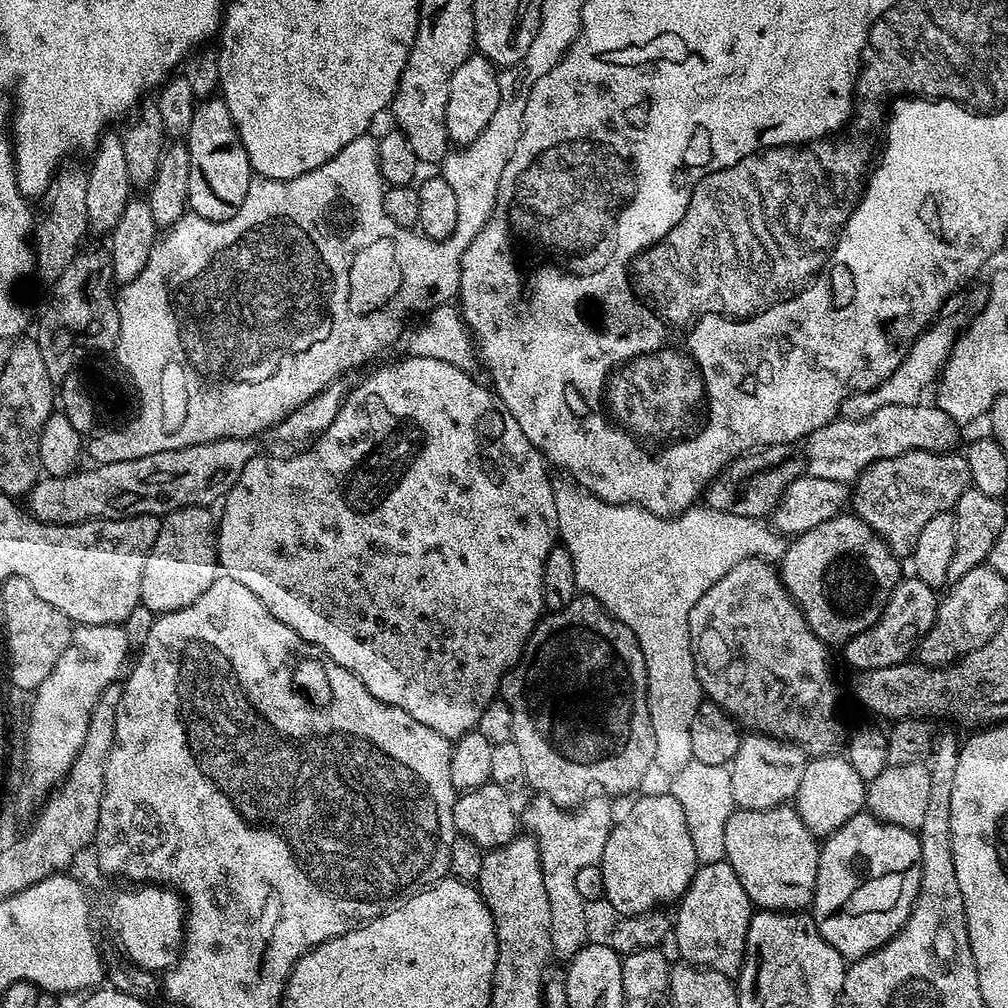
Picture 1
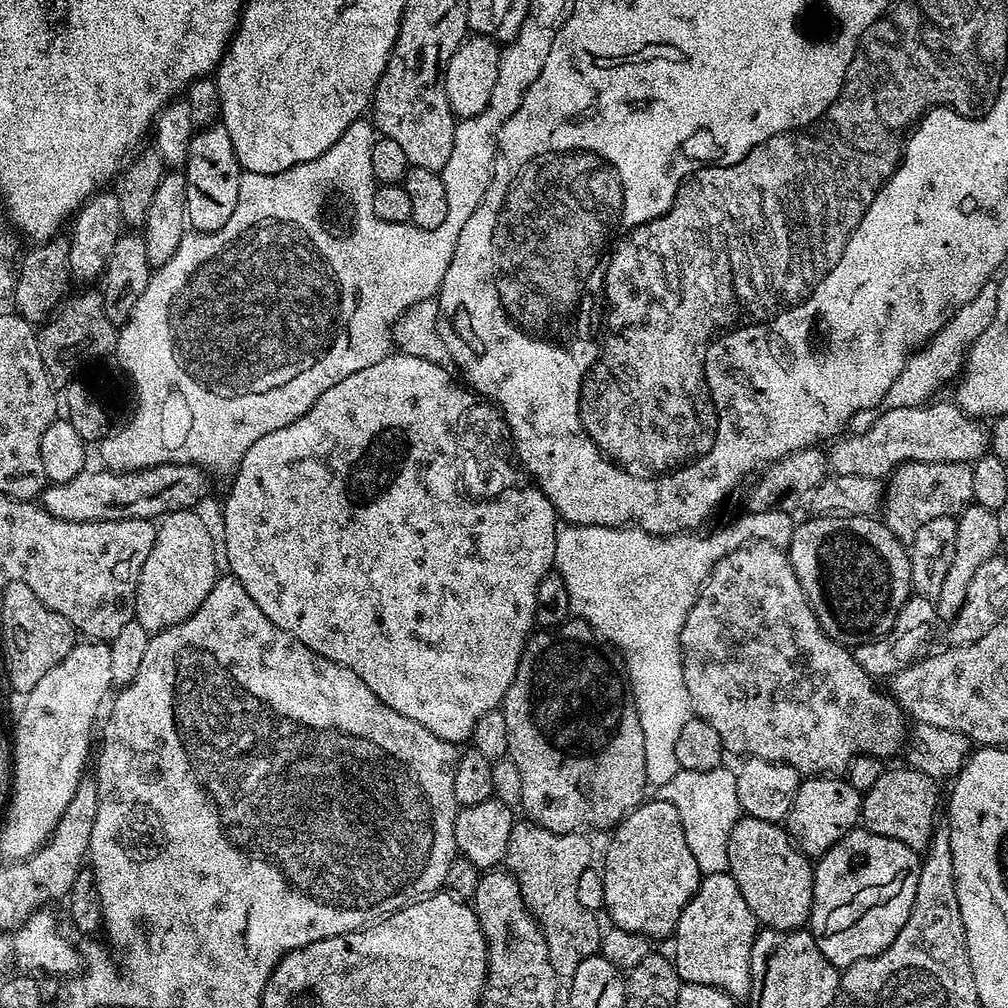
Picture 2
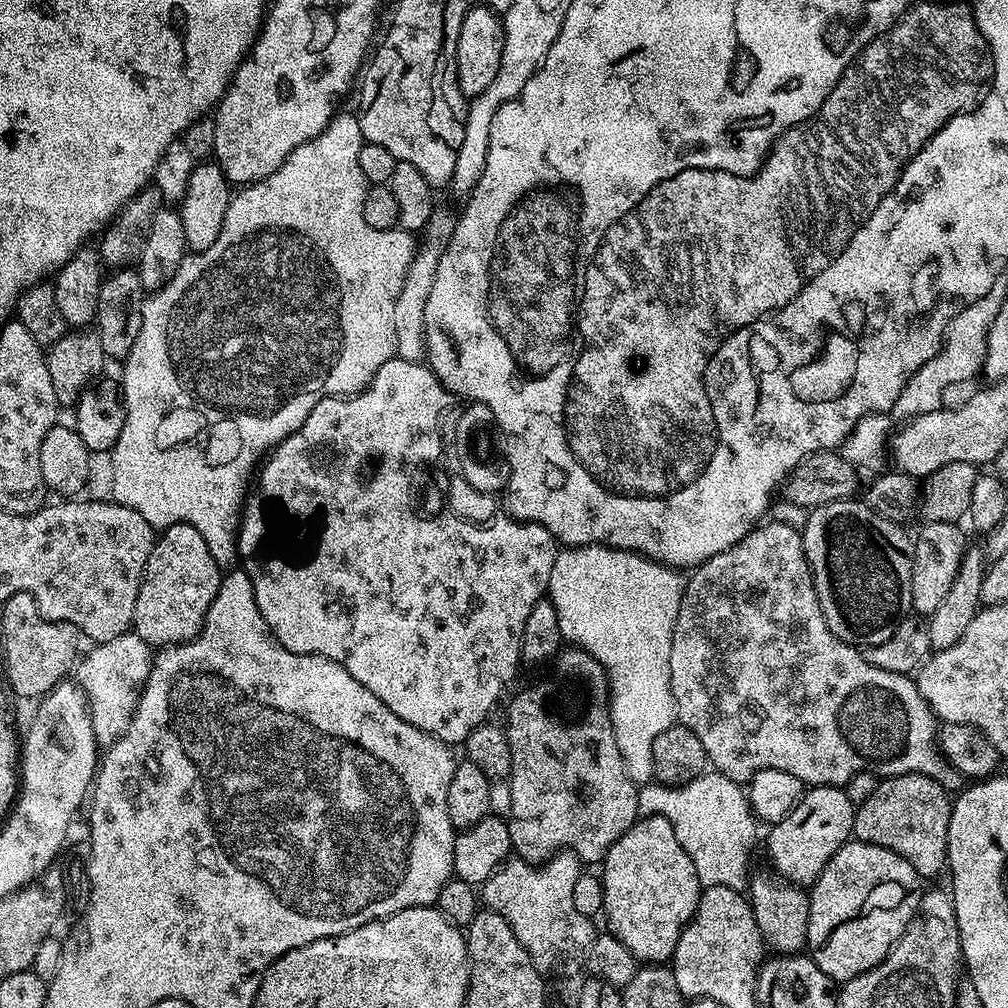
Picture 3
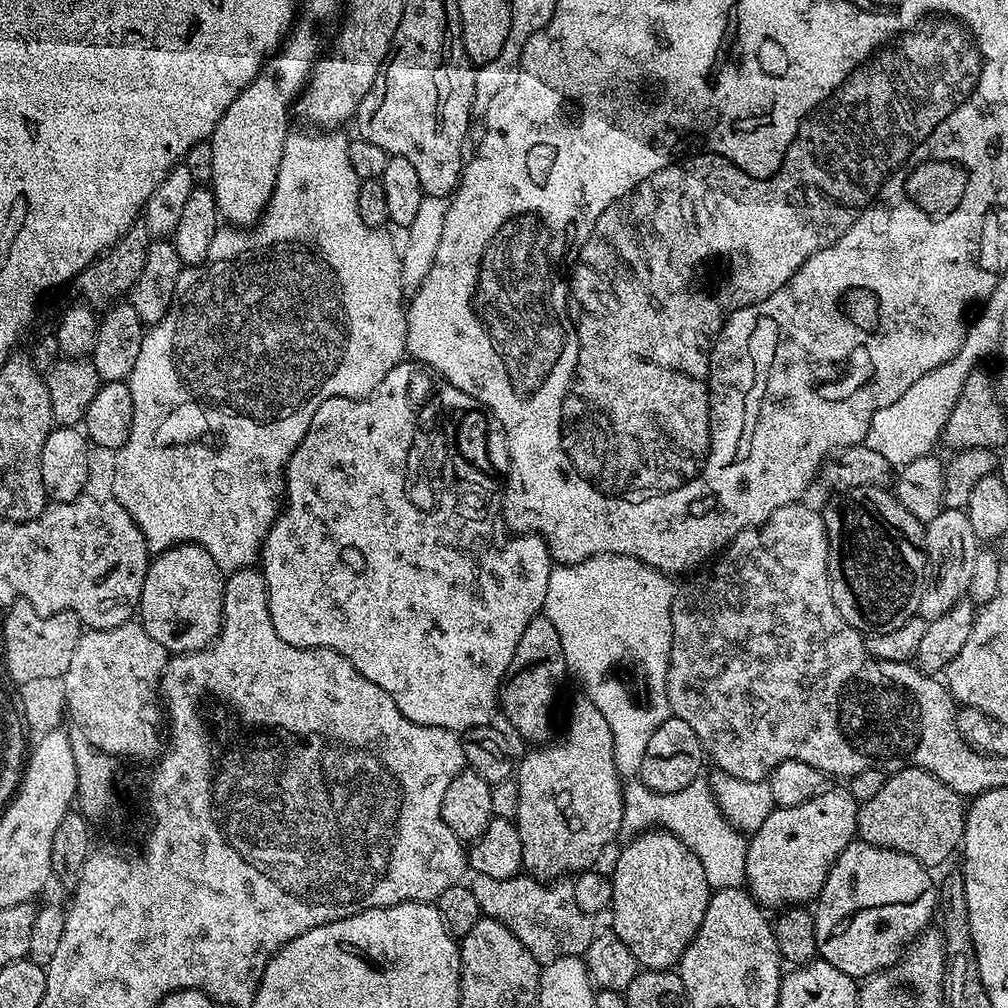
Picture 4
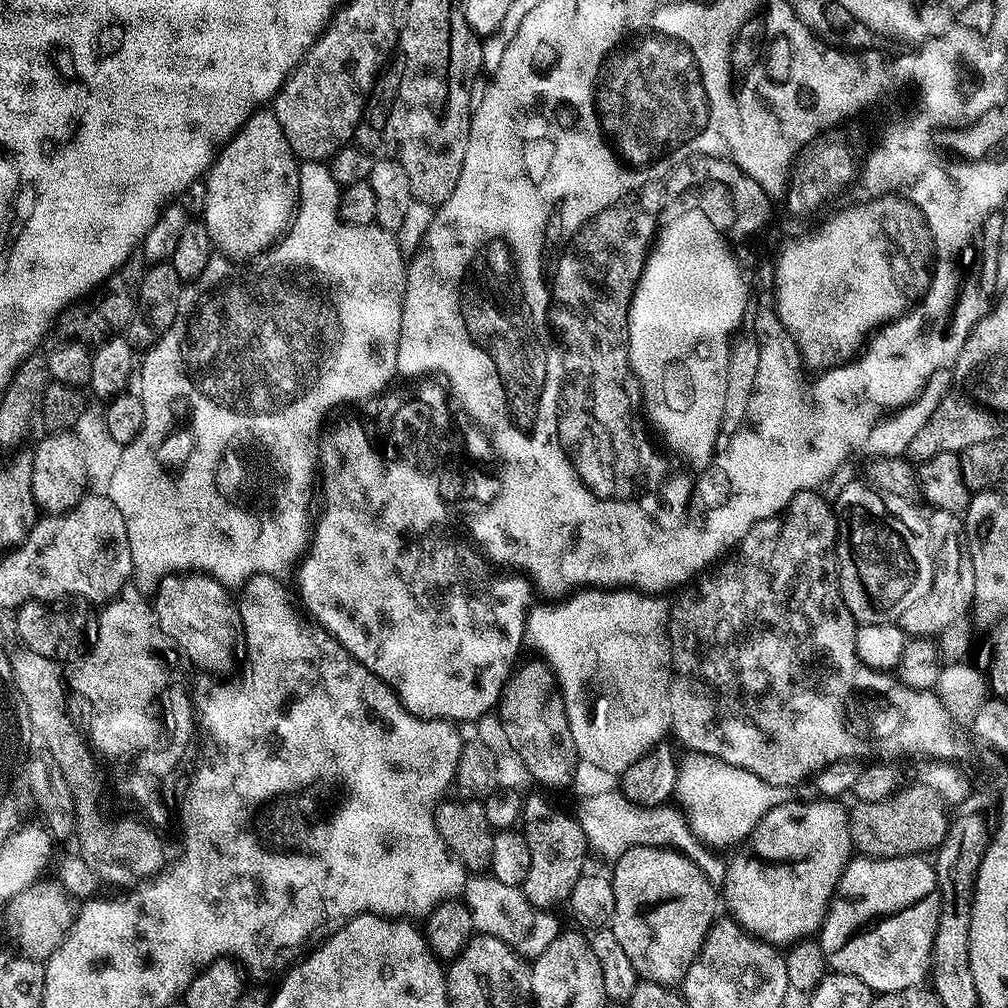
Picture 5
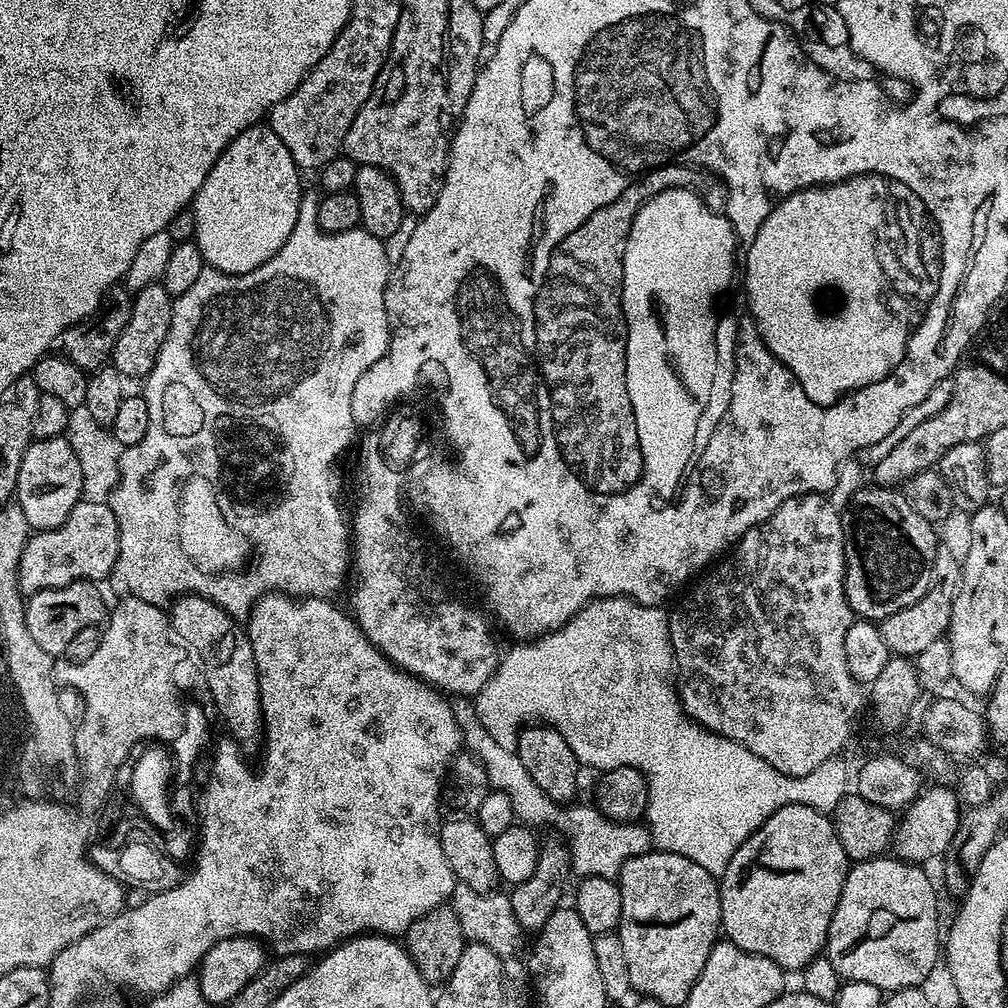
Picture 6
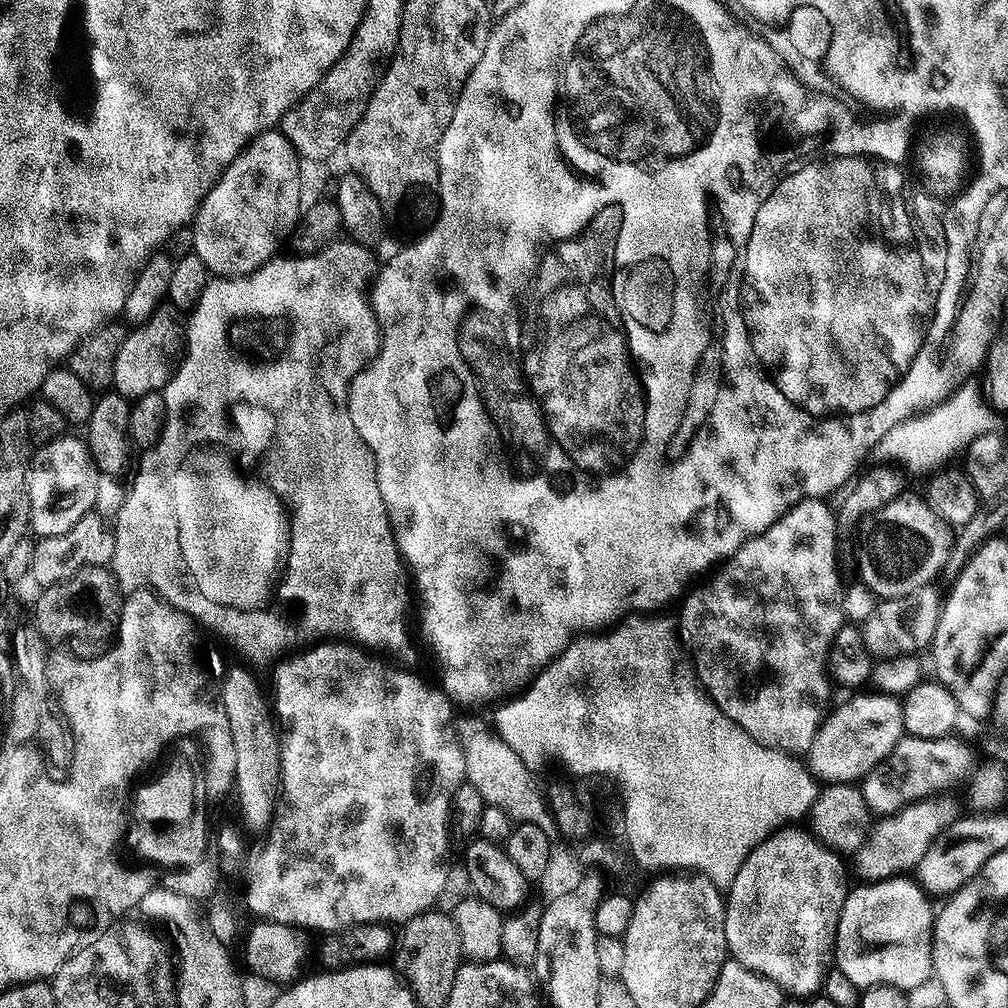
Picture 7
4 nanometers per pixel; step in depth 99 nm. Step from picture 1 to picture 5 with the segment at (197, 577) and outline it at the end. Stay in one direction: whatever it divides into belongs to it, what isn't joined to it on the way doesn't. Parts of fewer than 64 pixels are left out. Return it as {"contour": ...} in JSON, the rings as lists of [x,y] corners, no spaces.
{"contour":[[[175,572],[173,576],[164,576],[154,589],[154,611],[156,624],[164,635],[165,641],[172,640],[177,649],[194,656],[194,666],[204,664],[204,672],[224,674],[236,656],[236,648],[241,647],[240,610],[233,593],[218,583],[214,577],[205,576],[202,572]]]}

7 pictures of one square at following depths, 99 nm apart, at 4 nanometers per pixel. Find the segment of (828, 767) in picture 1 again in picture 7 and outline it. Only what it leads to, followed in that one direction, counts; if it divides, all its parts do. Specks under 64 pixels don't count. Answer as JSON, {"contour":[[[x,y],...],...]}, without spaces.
{"contour":[[[781,826],[766,839],[757,844],[747,856],[744,857],[738,874],[734,874],[734,882],[726,890],[726,903],[724,906],[724,947],[727,955],[736,960],[746,970],[754,970],[760,976],[765,976],[770,982],[777,984],[785,994],[792,998],[808,998],[821,991],[824,983],[824,973],[830,964],[830,953],[834,948],[834,925],[840,917],[840,906],[844,903],[846,887],[844,888],[844,868],[840,865],[841,857],[831,848],[825,848],[811,831],[798,826]]]}

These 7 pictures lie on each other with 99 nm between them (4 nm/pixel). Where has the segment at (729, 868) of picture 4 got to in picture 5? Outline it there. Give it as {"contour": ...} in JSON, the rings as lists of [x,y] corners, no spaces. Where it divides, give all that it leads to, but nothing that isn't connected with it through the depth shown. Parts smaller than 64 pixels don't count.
{"contour":[[[613,790],[604,792],[601,796],[592,796],[580,804],[584,813],[579,813],[578,819],[584,836],[588,839],[588,847],[602,859],[614,862],[626,850],[647,846],[647,848],[666,848],[689,856],[706,874],[711,884],[723,885],[724,875],[728,869],[727,863],[719,860],[713,849],[703,845],[692,832],[692,827],[684,819],[683,811],[676,806],[661,806],[658,808],[643,808],[624,797],[623,792]]]}

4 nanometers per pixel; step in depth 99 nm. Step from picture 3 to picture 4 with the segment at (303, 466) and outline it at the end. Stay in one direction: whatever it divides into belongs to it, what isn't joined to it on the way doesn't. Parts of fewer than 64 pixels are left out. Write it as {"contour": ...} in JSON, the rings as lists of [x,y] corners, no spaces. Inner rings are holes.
{"contour":[[[391,372],[380,379],[380,385],[367,398],[353,398],[350,396],[335,396],[313,414],[310,426],[302,438],[302,442],[294,450],[294,454],[288,459],[286,465],[286,495],[282,500],[282,511],[277,516],[268,536],[264,539],[264,547],[260,549],[258,557],[259,567],[264,574],[266,590],[268,591],[268,609],[270,610],[270,622],[282,638],[295,648],[329,648],[337,652],[342,658],[346,658],[370,682],[374,682],[398,706],[398,710],[410,722],[430,726],[431,728],[445,728],[457,734],[467,733],[469,730],[480,730],[484,723],[498,712],[498,693],[505,677],[513,667],[512,659],[514,650],[518,647],[522,632],[527,624],[543,609],[546,598],[546,582],[550,582],[550,574],[554,567],[552,555],[548,553],[548,546],[536,546],[536,556],[528,556],[532,548],[528,548],[528,540],[537,540],[539,533],[511,533],[508,540],[508,552],[500,552],[500,556],[492,556],[488,564],[464,564],[464,560],[452,556],[452,552],[432,552],[432,548],[420,548],[420,528],[408,528],[405,535],[405,520],[407,524],[416,524],[412,520],[412,512],[408,512],[404,504],[404,493],[401,492],[402,470],[404,468],[404,448],[408,448],[408,436],[412,432],[412,412],[410,411],[410,389],[400,374]],[[516,556],[528,556],[528,564],[520,564]],[[512,568],[532,568],[528,574],[528,580],[516,582],[522,584],[516,588],[514,594],[514,606],[510,610],[500,610],[498,600],[476,600],[470,592],[488,592],[488,588],[500,588],[500,584],[512,584]]]}

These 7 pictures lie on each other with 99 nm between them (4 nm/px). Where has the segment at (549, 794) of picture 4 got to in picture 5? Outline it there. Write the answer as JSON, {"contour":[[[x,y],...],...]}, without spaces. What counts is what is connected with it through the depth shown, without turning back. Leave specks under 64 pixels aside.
{"contour":[[[540,796],[523,801],[522,820],[522,831],[530,846],[530,870],[526,870],[522,885],[524,893],[535,908],[555,909],[555,904],[563,905],[567,901],[570,890],[574,890],[574,882],[585,875],[584,859],[590,856],[588,839],[575,815],[567,816]]]}

